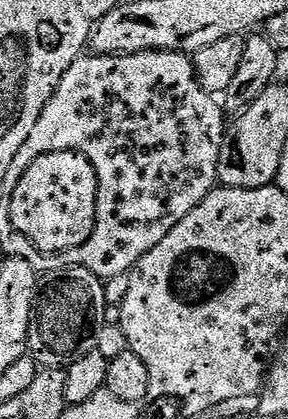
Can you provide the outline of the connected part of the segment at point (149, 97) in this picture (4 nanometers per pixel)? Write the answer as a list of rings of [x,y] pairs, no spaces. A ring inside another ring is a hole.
[[[142,50],[140,54],[100,54],[90,56],[91,58],[87,57],[80,56],[69,68],[69,72],[65,72],[65,76],[59,87],[55,89],[55,94],[49,100],[45,112],[41,112],[37,124],[34,125],[33,132],[30,132],[29,138],[21,145],[19,155],[22,159],[27,158],[26,161],[32,163],[42,158],[54,157],[58,151],[75,151],[97,168],[96,178],[99,181],[99,194],[94,201],[96,213],[94,234],[75,248],[73,254],[74,257],[79,257],[76,259],[80,263],[90,263],[95,268],[99,268],[103,262],[102,277],[110,280],[110,278],[117,277],[118,274],[126,275],[142,254],[149,252],[157,244],[161,244],[161,240],[165,240],[165,236],[169,236],[172,228],[181,224],[181,220],[185,220],[185,216],[189,216],[189,212],[193,212],[193,208],[197,208],[197,204],[201,204],[201,200],[205,200],[205,196],[216,189],[219,176],[219,157],[229,126],[228,123],[223,123],[223,110],[215,103],[218,101],[208,94],[207,90],[199,83],[199,79],[196,78],[195,63],[186,53],[173,50]]]

